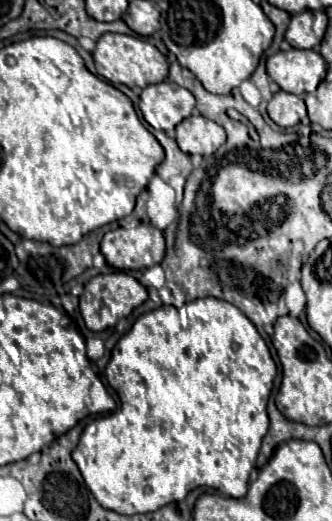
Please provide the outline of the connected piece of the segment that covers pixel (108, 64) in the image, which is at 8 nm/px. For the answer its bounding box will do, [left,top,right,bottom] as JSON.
[94,33,168,89]

